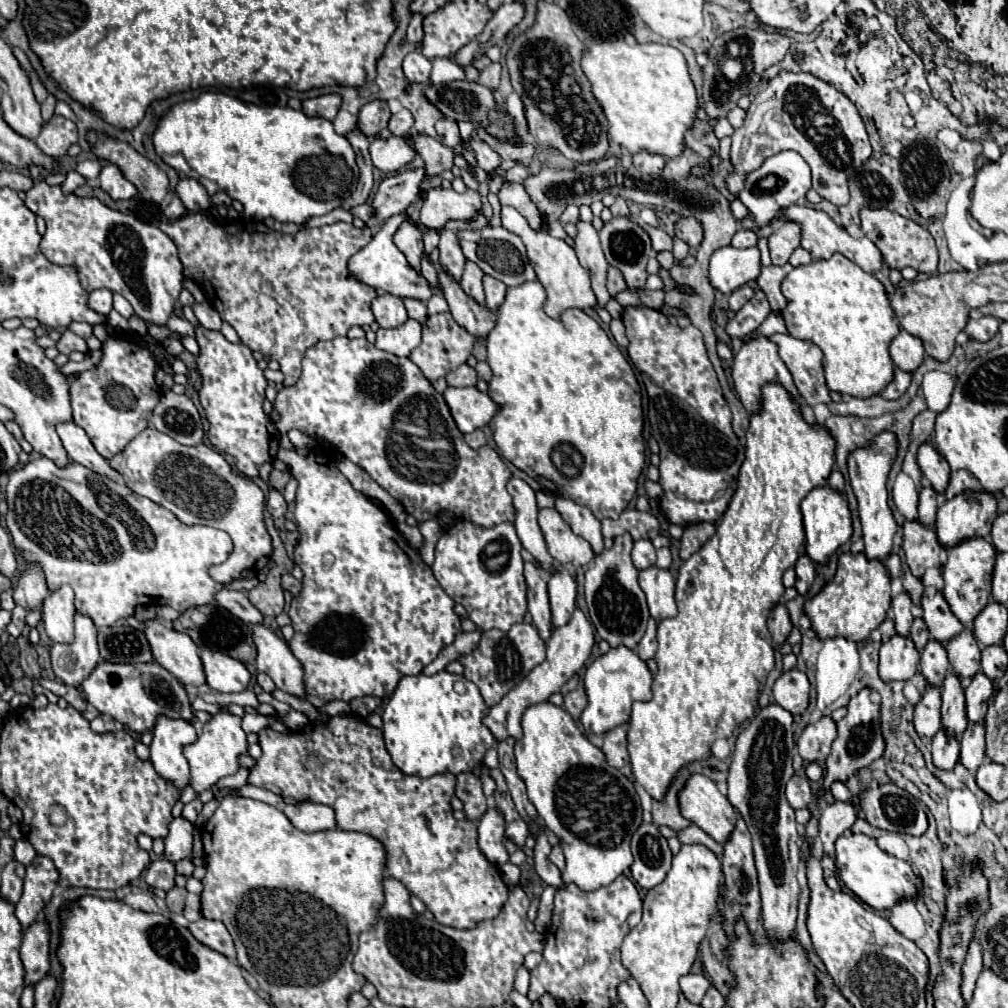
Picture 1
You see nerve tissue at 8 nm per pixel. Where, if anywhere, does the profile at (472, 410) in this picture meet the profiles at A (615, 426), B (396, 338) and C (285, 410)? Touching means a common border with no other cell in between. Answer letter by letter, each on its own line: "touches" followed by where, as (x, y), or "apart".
A: touches (498, 403)
B: apart
C: touches (452, 414)

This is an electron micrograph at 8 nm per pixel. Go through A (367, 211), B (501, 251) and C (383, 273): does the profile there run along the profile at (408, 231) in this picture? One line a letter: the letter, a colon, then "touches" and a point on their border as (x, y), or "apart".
A: apart
B: apart
C: touches (400, 249)

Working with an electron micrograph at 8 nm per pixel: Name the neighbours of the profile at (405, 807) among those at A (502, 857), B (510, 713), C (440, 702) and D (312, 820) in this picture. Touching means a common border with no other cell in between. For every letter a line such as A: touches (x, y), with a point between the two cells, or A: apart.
A: touches (482, 850)
B: apart
C: touches (407, 773)
D: touches (326, 805)

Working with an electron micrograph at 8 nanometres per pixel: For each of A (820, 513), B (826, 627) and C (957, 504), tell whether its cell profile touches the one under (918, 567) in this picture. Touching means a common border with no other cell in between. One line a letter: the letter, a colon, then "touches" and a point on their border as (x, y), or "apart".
A: apart
B: apart
C: touches (937, 536)

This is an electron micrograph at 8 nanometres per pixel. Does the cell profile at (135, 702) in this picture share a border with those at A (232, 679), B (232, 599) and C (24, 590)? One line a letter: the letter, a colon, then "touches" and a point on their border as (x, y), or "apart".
A: apart
B: apart
C: apart

